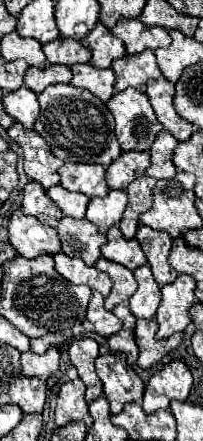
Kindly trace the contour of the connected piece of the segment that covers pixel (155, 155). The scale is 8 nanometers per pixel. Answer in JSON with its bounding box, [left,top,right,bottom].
[146,133,178,179]

